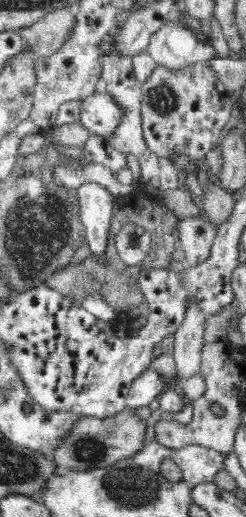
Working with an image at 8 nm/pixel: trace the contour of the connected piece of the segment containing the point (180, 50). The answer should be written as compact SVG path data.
M168 20L158 28L149 37L146 50L159 67L170 70L217 58L216 49L208 41L200 41L194 31L178 20Z

